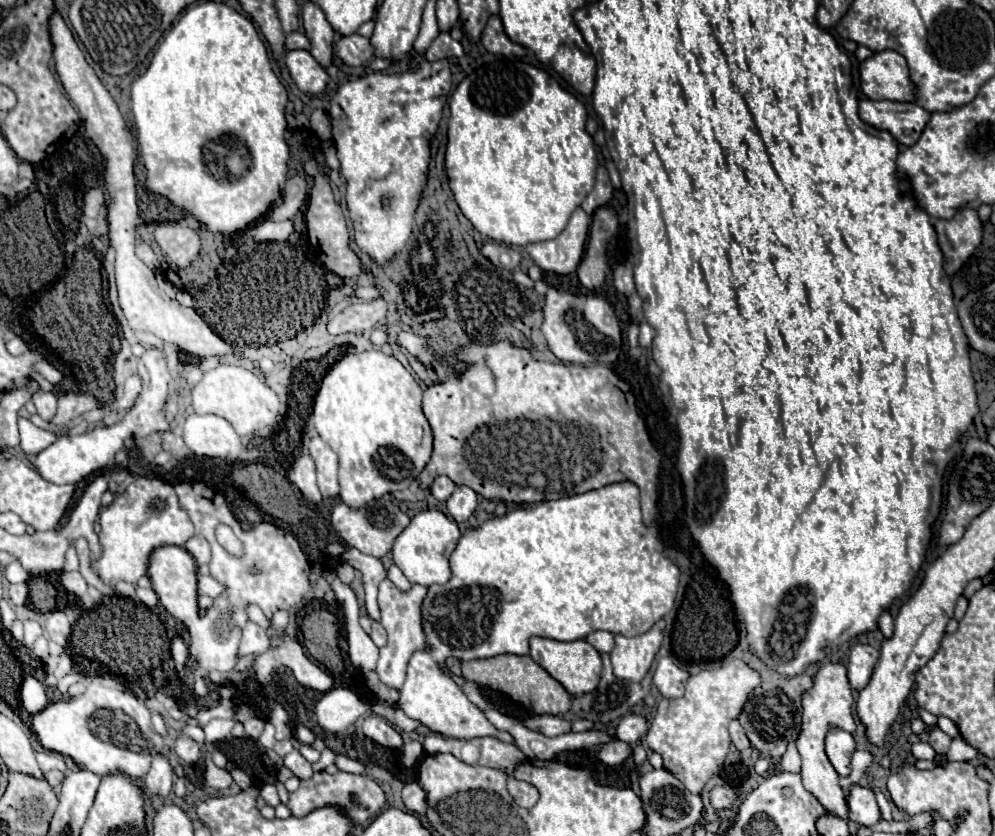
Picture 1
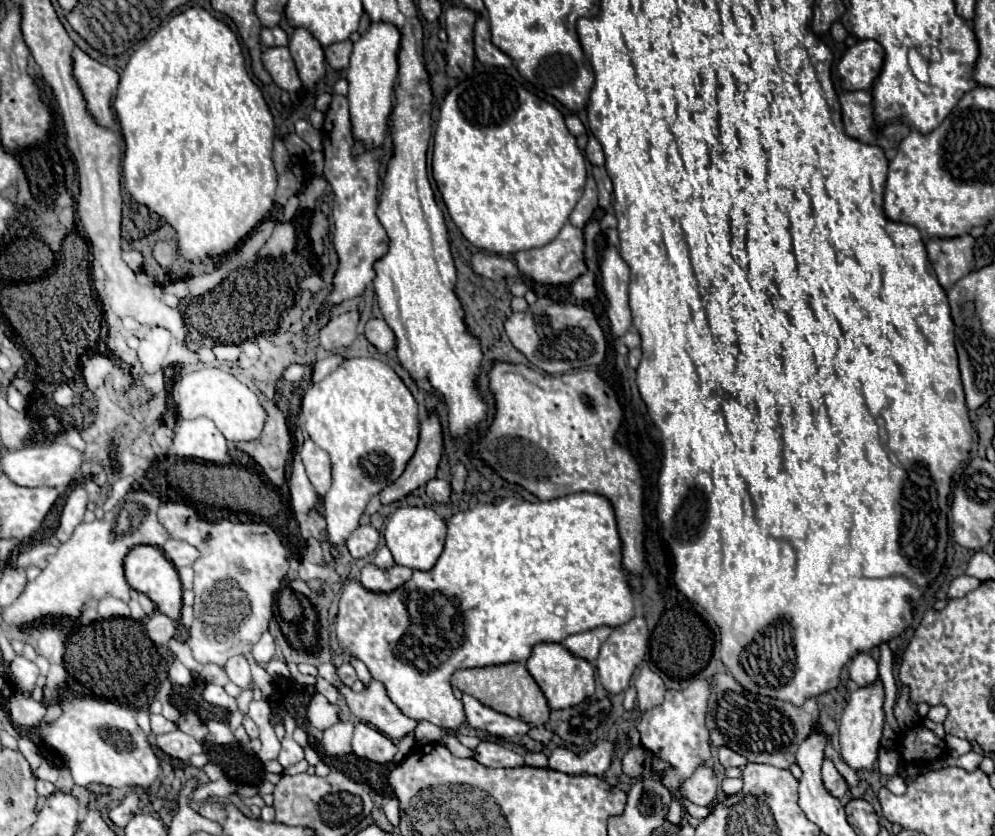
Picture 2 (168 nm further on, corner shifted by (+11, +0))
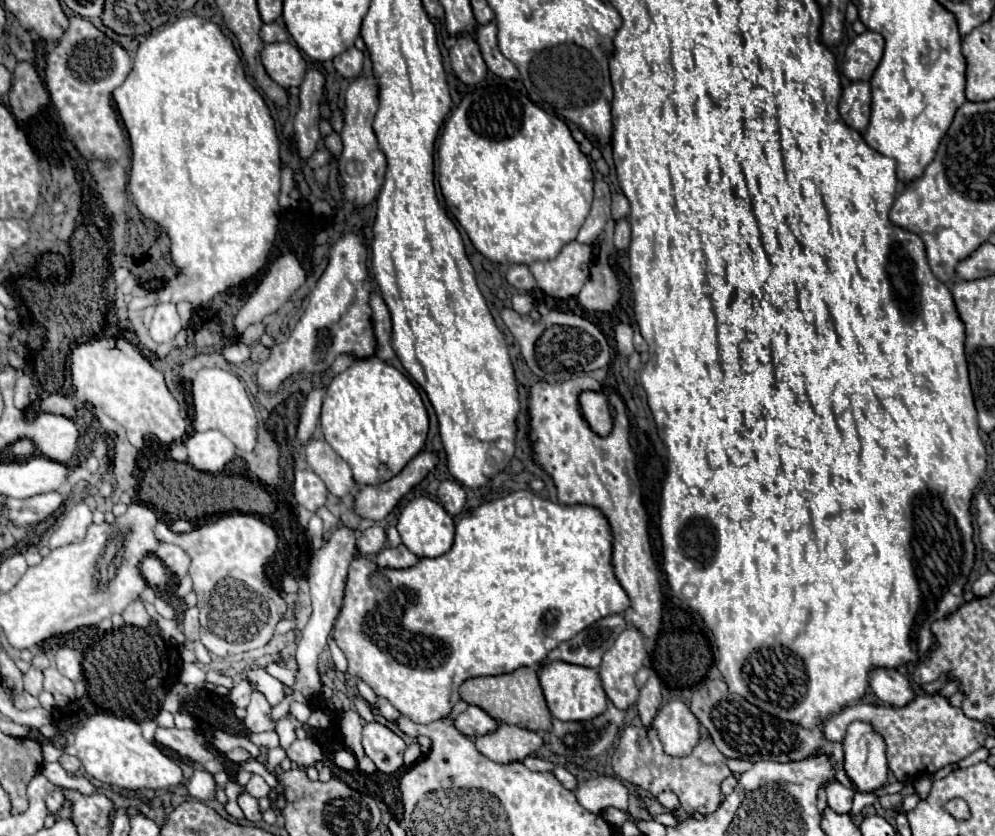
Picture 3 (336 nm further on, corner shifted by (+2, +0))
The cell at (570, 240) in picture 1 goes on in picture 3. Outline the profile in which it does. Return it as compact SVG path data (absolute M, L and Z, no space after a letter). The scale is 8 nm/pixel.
M576 240L566 244L558 258L548 262L530 264L530 272L542 292L552 298L574 298L580 294L582 284L588 276L590 246L578 244Z

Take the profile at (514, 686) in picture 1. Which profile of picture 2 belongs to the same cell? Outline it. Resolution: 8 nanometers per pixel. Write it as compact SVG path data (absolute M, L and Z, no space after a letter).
M509 662L509 664L497 664L497 666L485 666L485 668L463 668L455 670L451 676L451 684L457 686L461 692L469 692L481 704L513 716L521 718L531 726L543 726L549 720L551 708L547 704L547 698L543 696L541 688L533 680L533 676L527 672L523 662Z

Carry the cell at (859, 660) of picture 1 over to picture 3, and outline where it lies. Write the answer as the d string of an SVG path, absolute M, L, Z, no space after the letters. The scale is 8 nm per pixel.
M874 668L870 674L870 686L882 702L890 706L906 706L914 700L916 694L910 686L908 676L904 676L902 672Z

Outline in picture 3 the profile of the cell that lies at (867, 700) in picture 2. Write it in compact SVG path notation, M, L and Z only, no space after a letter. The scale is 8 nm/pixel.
M854 722L848 726L846 738L844 738L844 772L856 786L856 792L860 794L876 792L886 784L886 778L888 778L886 744L882 744L882 736L874 736L874 732L870 732L870 724Z

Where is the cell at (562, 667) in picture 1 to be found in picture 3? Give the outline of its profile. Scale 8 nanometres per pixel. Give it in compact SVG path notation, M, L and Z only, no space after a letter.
M552 662L538 672L548 710L554 718L562 722L586 722L604 714L606 710L606 692L598 680L598 672L584 666L574 666L568 662Z

